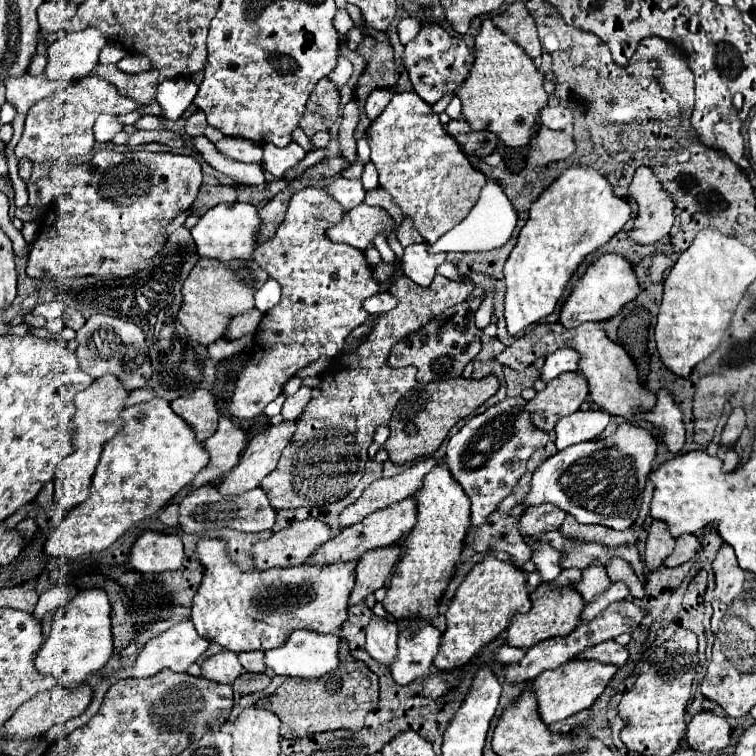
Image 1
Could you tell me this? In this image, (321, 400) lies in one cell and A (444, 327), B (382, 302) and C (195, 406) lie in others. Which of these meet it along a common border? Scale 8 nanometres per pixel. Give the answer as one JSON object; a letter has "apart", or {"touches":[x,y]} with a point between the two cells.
{"A":{"touches":[414,332]},"B":{"touches":[393,307]},"C":"apart"}

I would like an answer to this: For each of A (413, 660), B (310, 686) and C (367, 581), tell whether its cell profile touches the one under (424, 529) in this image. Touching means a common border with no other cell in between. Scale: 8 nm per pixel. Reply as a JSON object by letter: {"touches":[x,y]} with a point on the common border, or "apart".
{"A":{"touches":[417,618]},"B":"apart","C":{"touches":[395,565]}}

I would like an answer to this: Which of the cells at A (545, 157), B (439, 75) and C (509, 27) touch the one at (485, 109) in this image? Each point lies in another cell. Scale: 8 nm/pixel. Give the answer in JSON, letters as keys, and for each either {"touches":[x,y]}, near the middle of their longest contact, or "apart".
{"A":{"touches":[531,137]},"B":{"touches":[468,72]},"C":{"touches":[511,39]}}

